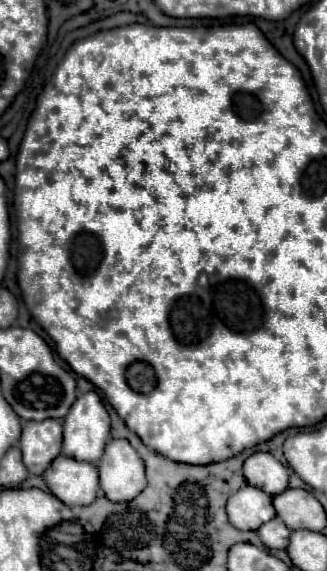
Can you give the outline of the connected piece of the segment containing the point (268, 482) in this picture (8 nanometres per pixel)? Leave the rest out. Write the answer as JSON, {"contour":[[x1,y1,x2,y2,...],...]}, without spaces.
{"contour":[[267,452,251,454,243,464,243,474,251,486,257,486,271,496,277,496,289,488,287,468]]}

